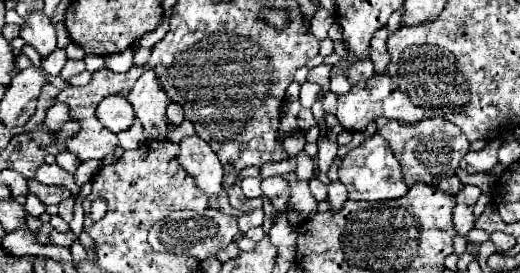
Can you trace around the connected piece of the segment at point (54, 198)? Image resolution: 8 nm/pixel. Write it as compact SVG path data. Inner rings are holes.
M28 179L30 193L36 193L44 205L58 205L70 197L70 191L60 185L42 185L36 179Z

